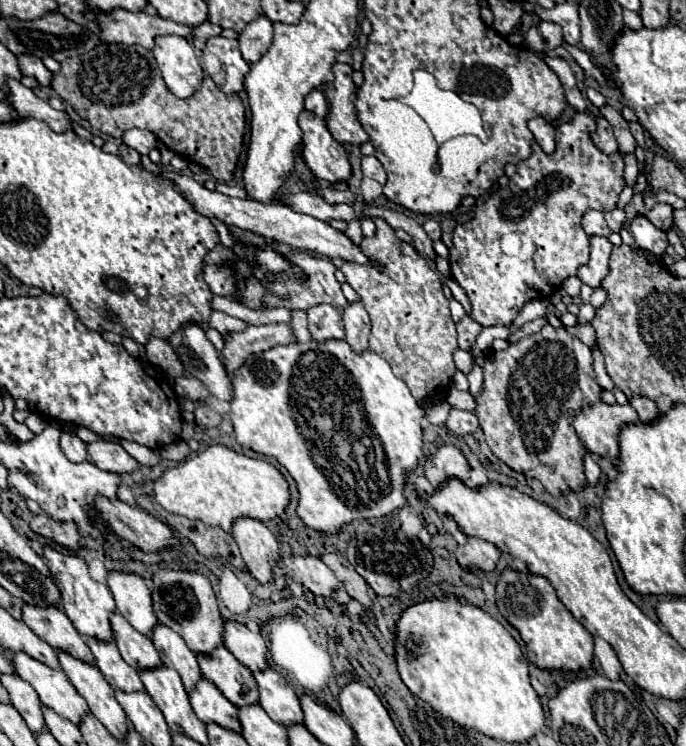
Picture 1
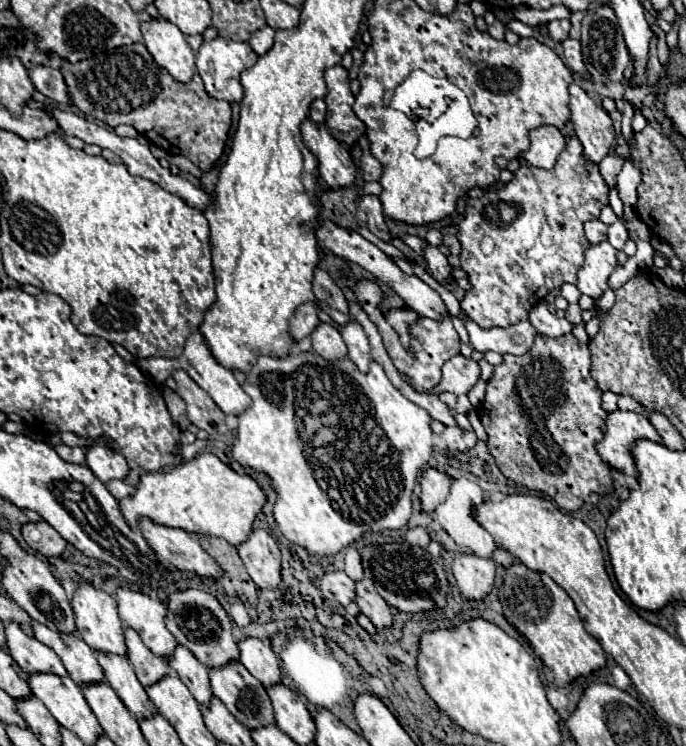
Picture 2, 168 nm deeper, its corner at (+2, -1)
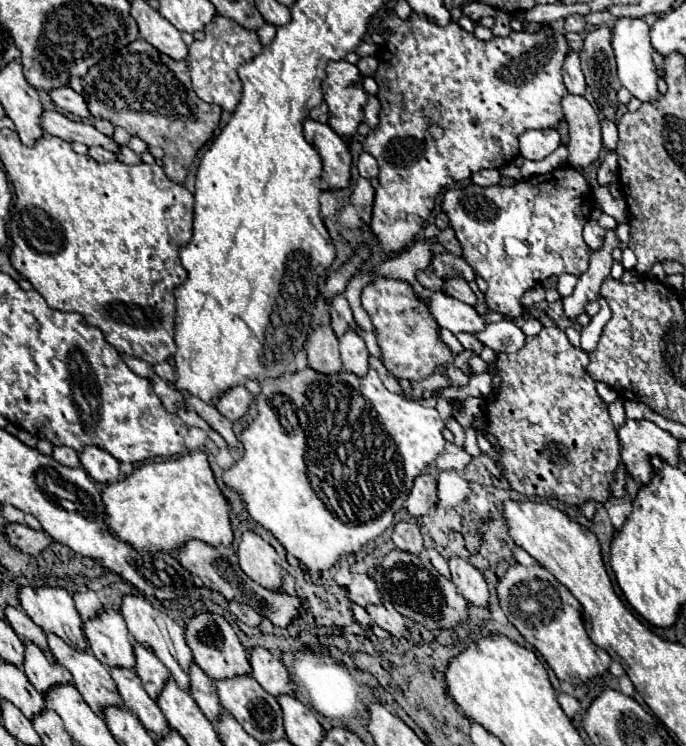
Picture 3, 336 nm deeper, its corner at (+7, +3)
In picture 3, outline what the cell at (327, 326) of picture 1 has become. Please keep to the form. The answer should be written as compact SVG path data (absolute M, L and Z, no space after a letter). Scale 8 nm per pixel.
M317 326L305 342L307 362L311 368L323 374L335 374L343 370L339 356L339 340L331 326Z

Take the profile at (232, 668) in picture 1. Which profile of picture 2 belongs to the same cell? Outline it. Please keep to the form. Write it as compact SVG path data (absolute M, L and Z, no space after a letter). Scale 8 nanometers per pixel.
M230 662L224 668L218 670L210 670L210 684L214 690L214 696L218 700L222 700L222 704L236 716L238 722L242 722L246 728L254 730L254 728L262 728L262 726L270 726L276 724L274 720L274 710L272 710L272 702L270 696L266 692L266 688L240 664L240 662Z

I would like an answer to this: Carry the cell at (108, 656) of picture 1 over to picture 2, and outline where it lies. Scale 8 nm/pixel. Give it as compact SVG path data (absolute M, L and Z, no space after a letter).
M96 652L96 658L104 670L106 682L112 686L112 690L118 694L118 698L126 704L126 708L138 718L152 718L158 710L148 698L146 690L138 682L132 664L128 658L122 658L118 654L106 654Z

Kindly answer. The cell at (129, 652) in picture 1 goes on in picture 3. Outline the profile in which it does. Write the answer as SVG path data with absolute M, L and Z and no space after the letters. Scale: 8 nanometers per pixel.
M133 642L133 652L135 652L135 658L137 658L135 672L137 672L137 676L141 678L145 692L155 700L157 694L161 692L163 684L165 684L167 678L171 676L171 672L169 672L169 670L163 666L163 662L161 662L149 648L145 648L143 644Z

